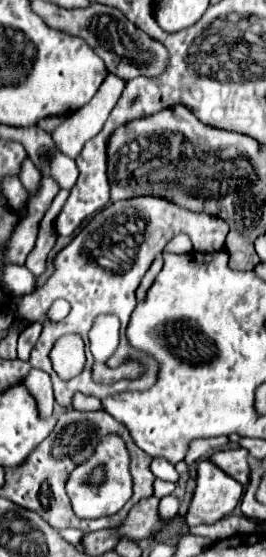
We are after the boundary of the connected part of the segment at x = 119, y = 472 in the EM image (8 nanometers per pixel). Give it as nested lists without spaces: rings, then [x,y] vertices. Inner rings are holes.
[[[115,434],[103,438],[103,442],[99,442],[99,446],[95,448],[95,454],[83,464],[77,466],[69,480],[67,480],[67,494],[71,498],[73,504],[73,512],[79,518],[105,518],[105,516],[113,516],[117,510],[121,510],[125,506],[125,502],[131,498],[133,490],[131,490],[131,476],[127,470],[127,450],[123,446],[121,438],[115,438]],[[95,468],[103,468],[103,482],[99,486],[89,486],[89,476]]]

